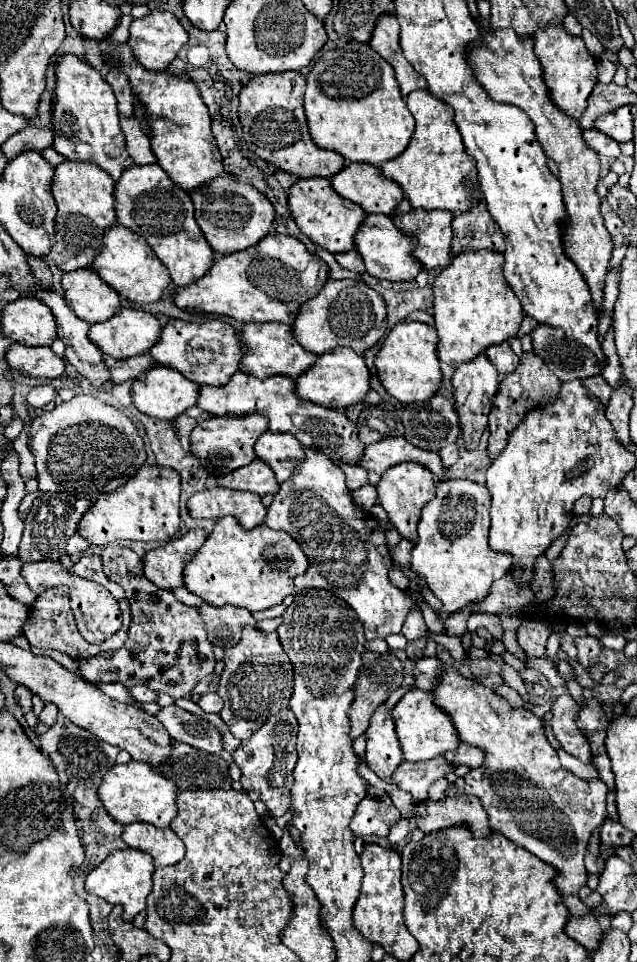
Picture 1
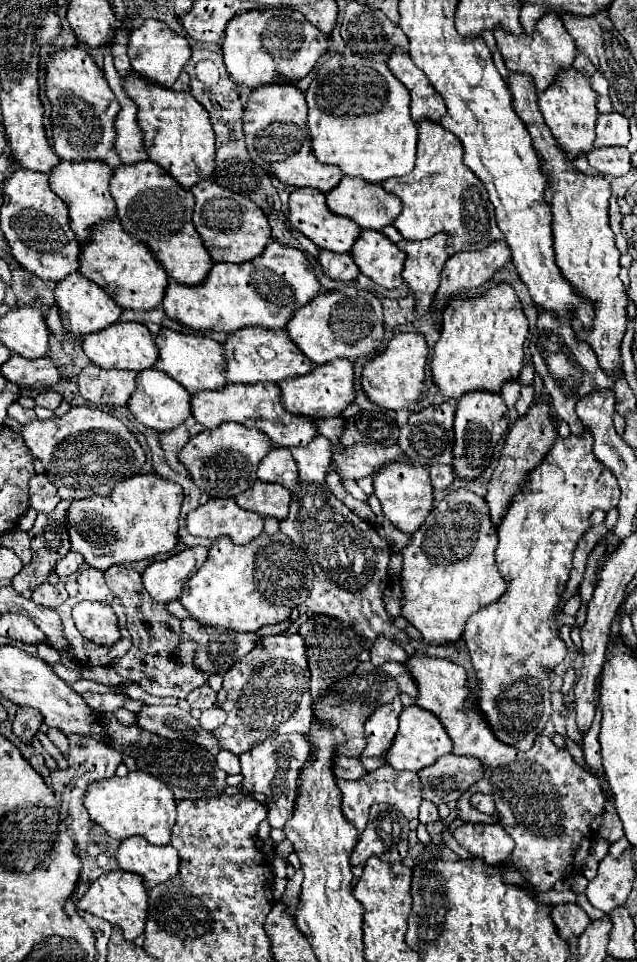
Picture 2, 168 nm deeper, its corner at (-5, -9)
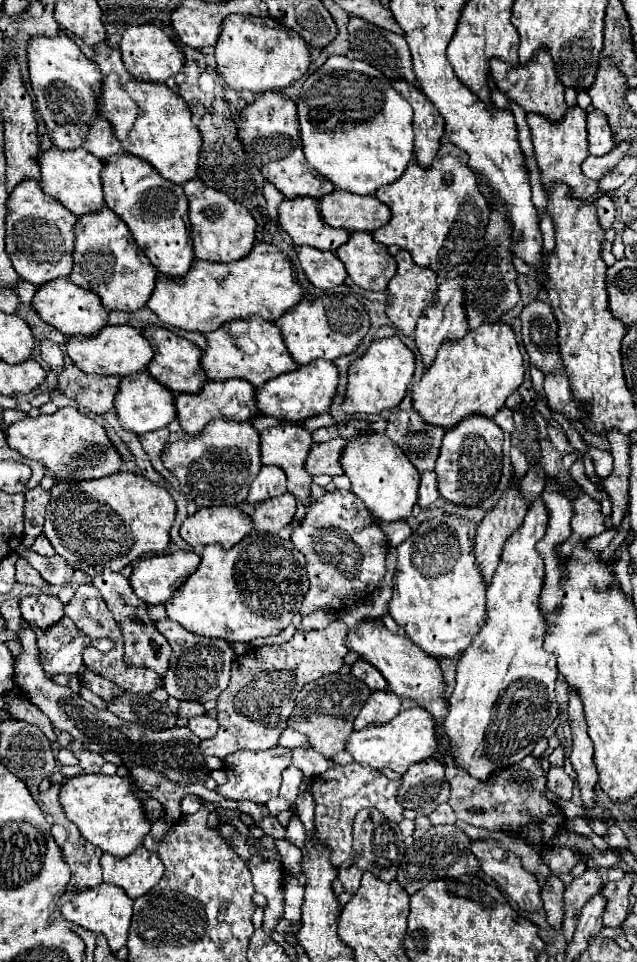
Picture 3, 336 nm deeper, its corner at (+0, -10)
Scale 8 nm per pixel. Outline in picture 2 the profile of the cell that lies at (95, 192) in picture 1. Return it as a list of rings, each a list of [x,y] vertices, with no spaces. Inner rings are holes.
[[[61,161],[51,173],[49,173],[49,183],[51,189],[65,201],[69,207],[69,219],[71,219],[71,229],[77,235],[77,241],[81,245],[81,253],[85,249],[85,243],[93,235],[93,227],[111,221],[117,217],[115,209],[115,199],[111,197],[109,183],[113,179],[113,171],[101,163],[101,161],[81,161],[81,163],[71,163],[71,161]]]

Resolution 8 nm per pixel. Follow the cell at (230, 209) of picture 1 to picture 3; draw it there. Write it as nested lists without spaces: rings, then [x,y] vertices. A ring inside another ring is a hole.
[[[188,180],[184,184],[184,194],[190,208],[192,242],[198,260],[208,262],[234,262],[248,254],[254,246],[256,222],[252,214],[234,200],[212,200],[212,188],[200,180]]]

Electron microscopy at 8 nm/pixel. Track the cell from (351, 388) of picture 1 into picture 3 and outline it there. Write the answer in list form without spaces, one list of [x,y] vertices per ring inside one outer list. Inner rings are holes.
[[[314,360],[312,364],[298,366],[294,372],[286,372],[268,380],[262,388],[256,390],[256,406],[264,416],[272,416],[278,420],[302,422],[316,414],[328,412],[330,402],[336,394],[338,384],[338,370],[328,360]]]

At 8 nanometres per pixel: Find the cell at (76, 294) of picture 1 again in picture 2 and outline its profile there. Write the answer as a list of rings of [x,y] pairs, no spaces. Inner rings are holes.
[[[79,271],[67,275],[63,281],[57,283],[55,303],[57,307],[61,307],[61,319],[63,319],[65,329],[75,335],[89,335],[89,333],[103,331],[109,325],[117,323],[123,311],[113,299],[109,299],[109,295],[97,283],[89,281],[87,277],[81,277]]]

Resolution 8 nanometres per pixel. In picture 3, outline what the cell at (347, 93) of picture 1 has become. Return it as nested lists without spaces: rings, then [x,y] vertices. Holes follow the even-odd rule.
[[[330,56],[322,68],[312,72],[298,98],[298,120],[308,164],[328,178],[338,190],[352,194],[374,194],[380,186],[396,182],[414,160],[412,108],[392,88],[390,80],[366,62],[346,56]]]

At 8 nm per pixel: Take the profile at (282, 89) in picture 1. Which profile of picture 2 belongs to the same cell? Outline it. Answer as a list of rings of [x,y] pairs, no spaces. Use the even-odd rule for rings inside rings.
[[[263,85],[253,89],[247,105],[245,105],[245,113],[243,113],[243,131],[245,131],[245,143],[247,143],[247,151],[253,159],[255,165],[259,165],[261,169],[265,169],[267,173],[273,173],[275,177],[279,177],[279,181],[293,185],[293,187],[313,187],[319,189],[323,193],[331,191],[343,177],[341,169],[333,167],[333,165],[323,165],[315,159],[313,151],[311,151],[311,135],[305,129],[307,125],[307,103],[305,103],[305,95],[299,87],[295,85]]]

